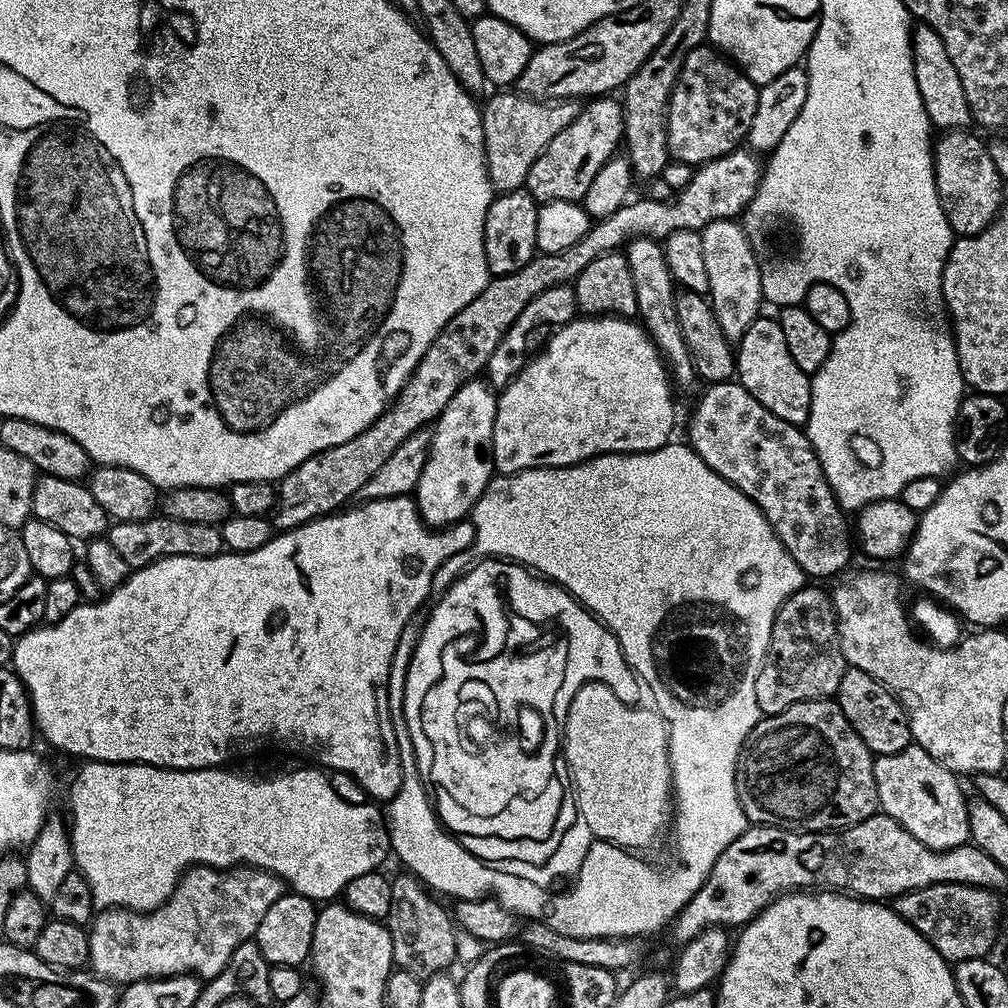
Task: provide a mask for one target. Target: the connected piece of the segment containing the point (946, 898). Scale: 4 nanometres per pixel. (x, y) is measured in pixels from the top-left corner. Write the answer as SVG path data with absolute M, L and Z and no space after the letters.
M935 884L918 890L910 890L895 897L896 913L942 958L949 962L969 960L979 956L987 957L996 944L996 935L1000 932L1000 900L991 888L979 888L969 884Z

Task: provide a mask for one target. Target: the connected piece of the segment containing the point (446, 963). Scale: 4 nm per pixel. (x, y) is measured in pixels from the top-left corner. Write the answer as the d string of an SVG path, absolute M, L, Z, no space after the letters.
M415 876L391 877L390 910L386 917L388 933L394 942L393 965L421 978L440 974L456 960L456 935L453 917L439 904L437 897Z

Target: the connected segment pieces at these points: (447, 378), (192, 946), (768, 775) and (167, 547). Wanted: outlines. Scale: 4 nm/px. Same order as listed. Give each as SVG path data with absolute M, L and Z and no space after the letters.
M741 146L722 158L714 158L710 162L699 165L693 172L696 173L693 174L692 181L681 192L679 189L671 199L633 199L618 210L614 210L614 214L610 214L606 219L595 221L589 227L588 235L578 242L574 242L574 246L561 252L537 254L532 257L530 262L526 262L526 266L522 266L522 270L514 270L514 274L492 276L487 286L474 299L466 302L466 306L462 306L462 310L458 310L458 314L454 314L454 318L450 318L450 322L446 322L446 326L442 326L438 338L434 338L434 342L430 342L426 354L422 354L418 366L408 376L408 381L400 388L396 399L389 403L384 413L370 427L362 430L362 434L350 438L350 442L330 446L326 450L306 458L306 462L302 462L297 468L280 477L276 488L276 506L270 513L273 529L297 528L306 522L316 520L319 516L327 516L343 509L355 497L356 492L365 486L366 482L370 482L371 478L381 469L382 464L386 462L386 458L393 454L394 450L406 441L406 438L410 438L416 431L436 421L442 414L442 410L446 410L446 402L450 402L450 398L454 398L457 390L466 381L473 379L478 373L487 369L490 354L494 354L494 350L498 350L498 342L502 342L506 330L510 330L510 326L514 326L518 314L522 314L522 310L526 310L526 305L534 302L534 298L538 298L538 294L542 294L542 290L550 290L550 286L575 281L576 276L582 274L582 270L586 270L586 266L590 266L590 262L594 262L594 258L602 258L608 252L623 249L630 240L647 238L662 242L672 232L699 230L715 220L730 220L739 217L739 212L740 215L747 213L760 185L762 160L757 153Z
M193 866L176 883L176 889L172 891L170 899L162 906L158 906L153 912L132 912L129 908L105 908L97 911L94 919L91 921L90 931L88 932L88 941L90 942L88 964L95 975L101 976L102 979L116 986L127 986L139 980L155 980L157 976L182 976L187 974L197 978L214 977L223 970L226 962L230 962L230 954L234 954L234 950L242 941L255 937L258 926L266 914L266 910L270 910L270 906L274 906L277 898L285 895L285 892L286 885L284 881L279 876L272 875L271 872L261 872L247 866L241 867L239 870L221 870L218 868Z
M835 699L798 702L782 710L782 714L761 718L745 738L736 759L738 802L752 826L774 824L809 832L849 828L877 815L880 808L873 759L873 752L858 738Z
M153 514L146 520L118 520L109 527L107 540L117 550L129 569L145 568L162 556L218 556L225 551L222 534L215 524L182 522L163 514Z

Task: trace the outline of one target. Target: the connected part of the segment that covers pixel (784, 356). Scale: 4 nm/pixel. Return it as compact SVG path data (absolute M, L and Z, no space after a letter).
M767 314L757 316L754 322L750 322L746 334L742 334L734 351L735 379L738 383L750 390L750 394L754 394L754 398L758 398L758 402L762 402L766 410L770 410L770 414L778 414L782 422L807 425L812 401L812 382L809 373L803 372L790 355L779 319L772 317L771 320Z

